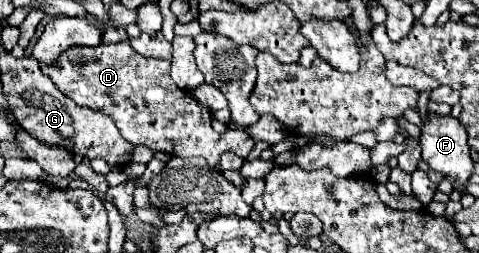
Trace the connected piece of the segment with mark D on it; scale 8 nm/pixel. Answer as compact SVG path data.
M121 41L121 43L111 43L111 45L97 45L97 47L71 47L69 51L65 51L59 57L57 67L43 67L43 63L39 63L45 75L51 75L51 79L55 81L55 85L67 95L71 97L77 105L83 107L91 107L95 111L103 111L105 115L113 117L113 121L117 123L121 135L133 143L133 145L147 145L155 151L163 151L169 155L177 155L177 157L203 157L207 163L211 163L211 167L217 167L219 159L223 153L231 151L235 155L247 155L253 149L253 139L237 137L237 131L227 129L225 133L217 133L217 131L209 131L211 129L211 111L207 107L203 107L199 101L193 99L193 95L189 91L179 89L173 79L169 77L169 61L161 61L161 59L147 59L139 53L133 51L133 47L129 45L129 41Z

